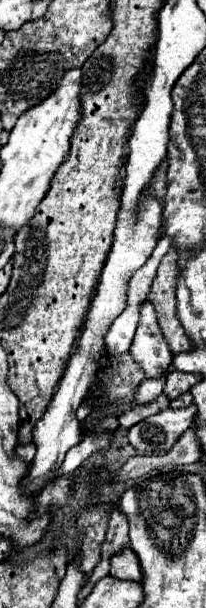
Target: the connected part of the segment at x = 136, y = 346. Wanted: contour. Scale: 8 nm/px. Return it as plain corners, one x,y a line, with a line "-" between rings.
149,301
141,307
141,319
135,339
131,343
131,355
143,367
147,377
159,377
171,365
173,353
169,351
167,341
159,331
155,309
151,307

